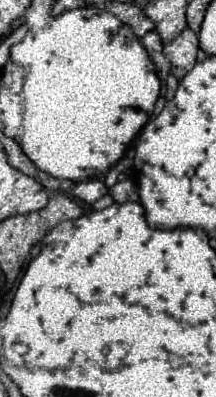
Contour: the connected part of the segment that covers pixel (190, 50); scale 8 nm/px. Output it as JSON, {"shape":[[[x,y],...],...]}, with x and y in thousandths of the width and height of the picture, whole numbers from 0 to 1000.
{"shape":[[[875,65],[819,96],[764,111],[764,136],[792,151],[801,186],[819,196],[847,196],[903,166],[912,131],[921,131],[921,96]]]}

